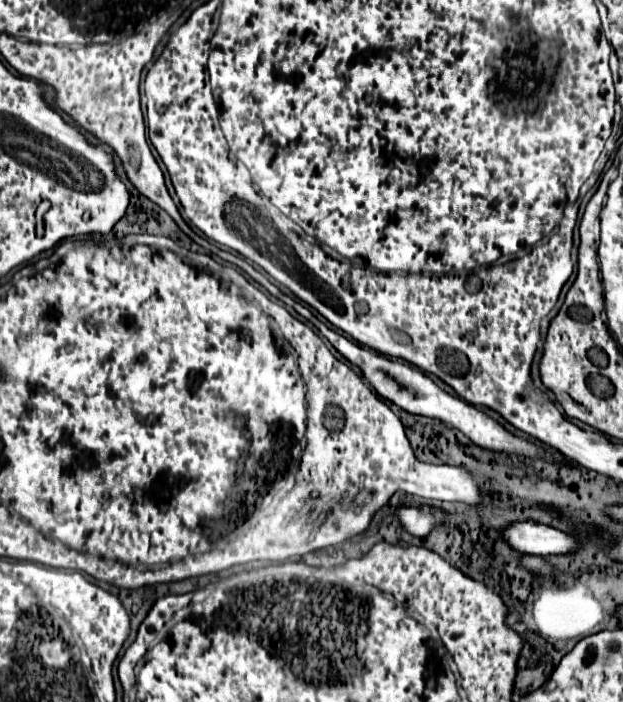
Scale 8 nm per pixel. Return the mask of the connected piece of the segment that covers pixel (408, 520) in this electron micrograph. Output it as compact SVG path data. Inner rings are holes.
M403 507L397 511L397 517L401 521L401 525L415 537L425 537L431 533L431 529L435 525L441 523L441 519L445 517L441 511L433 511L429 507Z

